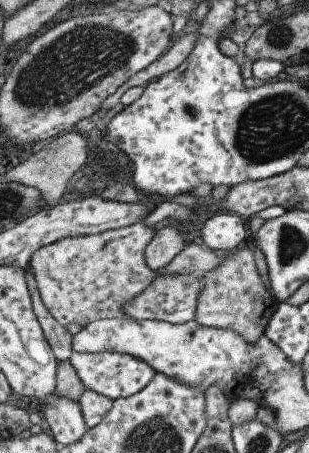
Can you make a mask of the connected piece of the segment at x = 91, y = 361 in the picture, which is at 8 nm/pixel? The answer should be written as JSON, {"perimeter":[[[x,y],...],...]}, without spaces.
{"perimeter":[[[73,352],[68,360],[73,365],[73,369],[77,371],[79,381],[86,388],[93,389],[112,400],[126,398],[139,393],[156,374],[149,367],[148,362],[130,355],[120,354],[119,352],[101,352],[96,354]]]}

